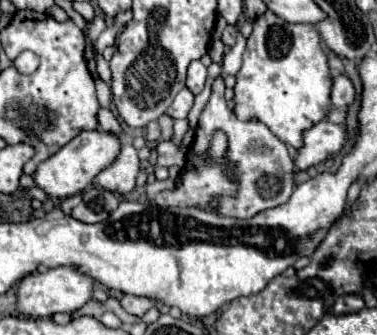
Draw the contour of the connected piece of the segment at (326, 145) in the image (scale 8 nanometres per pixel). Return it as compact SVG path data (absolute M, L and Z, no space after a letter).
M319 122L303 132L303 146L293 154L293 172L309 170L329 156L337 154L345 142L345 128L341 124Z

